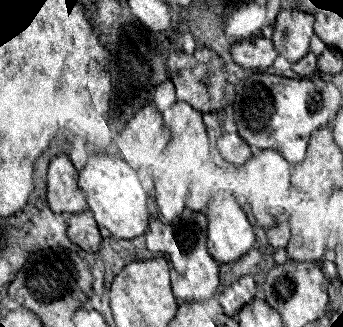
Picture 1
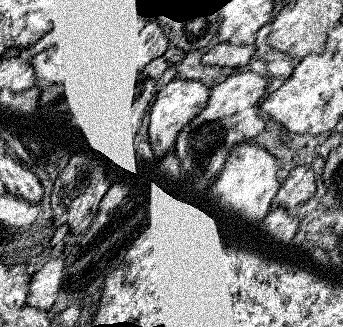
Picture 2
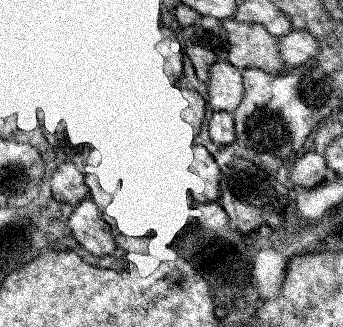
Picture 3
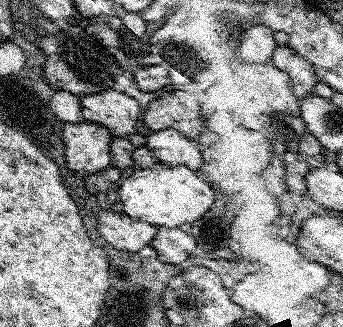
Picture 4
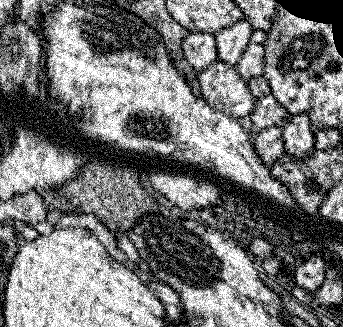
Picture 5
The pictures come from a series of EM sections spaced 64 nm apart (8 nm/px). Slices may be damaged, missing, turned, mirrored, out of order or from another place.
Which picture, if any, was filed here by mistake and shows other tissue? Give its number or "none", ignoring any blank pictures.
5

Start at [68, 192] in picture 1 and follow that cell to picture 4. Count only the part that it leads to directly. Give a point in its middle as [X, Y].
[126, 235]

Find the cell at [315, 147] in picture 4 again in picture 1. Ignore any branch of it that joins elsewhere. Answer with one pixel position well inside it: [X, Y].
[279, 236]

